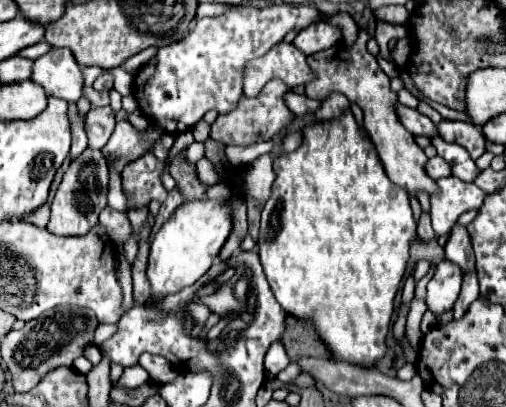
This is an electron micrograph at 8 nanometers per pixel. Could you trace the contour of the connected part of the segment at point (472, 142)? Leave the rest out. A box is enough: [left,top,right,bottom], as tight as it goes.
[438,121,486,159]

